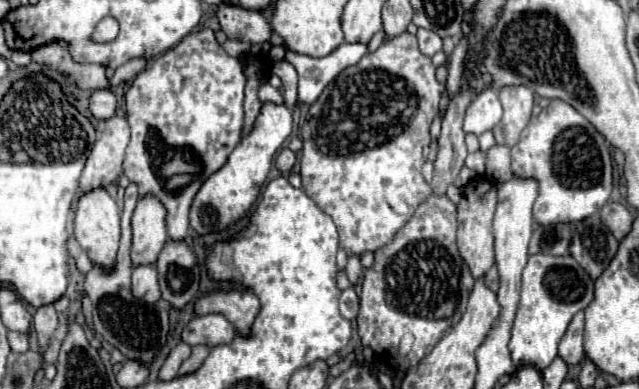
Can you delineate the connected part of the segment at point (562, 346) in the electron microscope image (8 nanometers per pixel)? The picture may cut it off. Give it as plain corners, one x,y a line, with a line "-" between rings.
579,311
571,319
567,333
563,335
563,339
559,343
559,357
567,365
577,365
583,361
583,357
585,357
585,351
583,351
583,311

